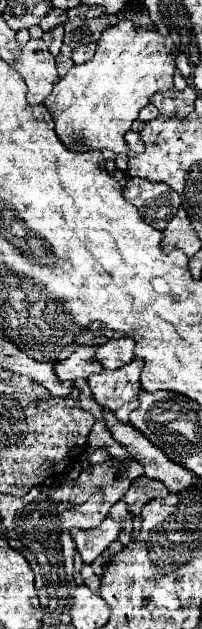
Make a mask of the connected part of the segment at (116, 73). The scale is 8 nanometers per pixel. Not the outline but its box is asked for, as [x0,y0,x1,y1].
[44,19,180,153]

